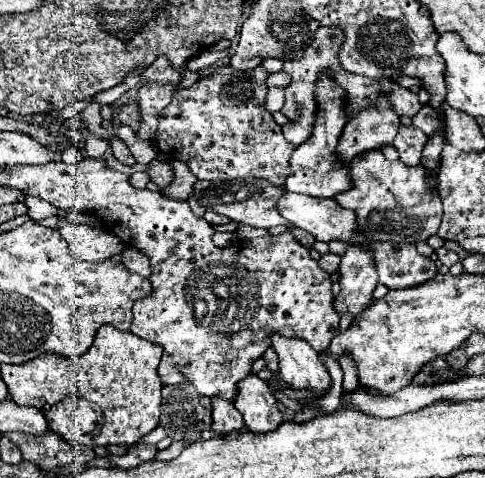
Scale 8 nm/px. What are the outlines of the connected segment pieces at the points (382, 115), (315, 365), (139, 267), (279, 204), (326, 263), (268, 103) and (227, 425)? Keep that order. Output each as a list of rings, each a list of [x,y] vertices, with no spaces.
[[[378,103],[370,111],[362,111],[358,117],[350,119],[340,135],[336,155],[340,163],[350,163],[360,153],[366,151],[382,151],[382,147],[392,145],[400,127],[400,117],[386,107],[386,103]]]
[[[274,333],[270,335],[270,347],[278,355],[278,371],[286,383],[308,389],[312,395],[324,395],[330,389],[330,375],[310,343]]]
[[[126,247],[122,251],[122,263],[124,267],[128,267],[132,273],[138,273],[142,277],[148,277],[150,275],[150,263],[148,263],[148,257],[138,251],[138,249],[132,249],[132,247]]]
[[[282,191],[282,195],[276,199],[276,211],[290,221],[294,227],[300,227],[304,231],[308,231],[310,235],[314,235],[318,241],[332,241],[332,239],[342,239],[348,243],[362,243],[362,237],[356,235],[356,215],[350,209],[338,207],[338,203],[334,199],[324,199],[324,197],[310,197],[310,195],[302,195],[302,193],[290,193],[290,191]]]
[[[326,253],[326,255],[322,255],[322,259],[318,261],[318,265],[324,269],[324,271],[328,271],[328,273],[334,273],[334,271],[338,271],[338,265],[340,265],[340,255],[336,255],[336,253]]]
[[[268,87],[266,99],[264,99],[264,109],[270,111],[270,113],[276,113],[276,111],[282,109],[282,103],[284,103],[282,89],[280,87]]]
[[[212,397],[212,429],[220,435],[244,429],[242,415],[232,401],[226,401],[222,397]]]

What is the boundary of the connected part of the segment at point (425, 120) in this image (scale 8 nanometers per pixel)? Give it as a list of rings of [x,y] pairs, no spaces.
[[[422,105],[422,109],[412,117],[412,121],[414,121],[414,127],[422,129],[426,135],[432,135],[434,129],[440,127],[438,115],[436,115],[436,111],[430,105]]]

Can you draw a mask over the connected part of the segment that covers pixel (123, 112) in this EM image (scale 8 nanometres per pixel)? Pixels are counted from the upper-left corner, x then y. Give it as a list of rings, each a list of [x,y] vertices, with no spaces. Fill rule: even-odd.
[[[130,103],[130,105],[126,105],[126,107],[120,109],[120,121],[126,123],[126,125],[130,125],[134,131],[138,129],[140,115],[138,115],[138,107],[136,107],[136,103]]]

